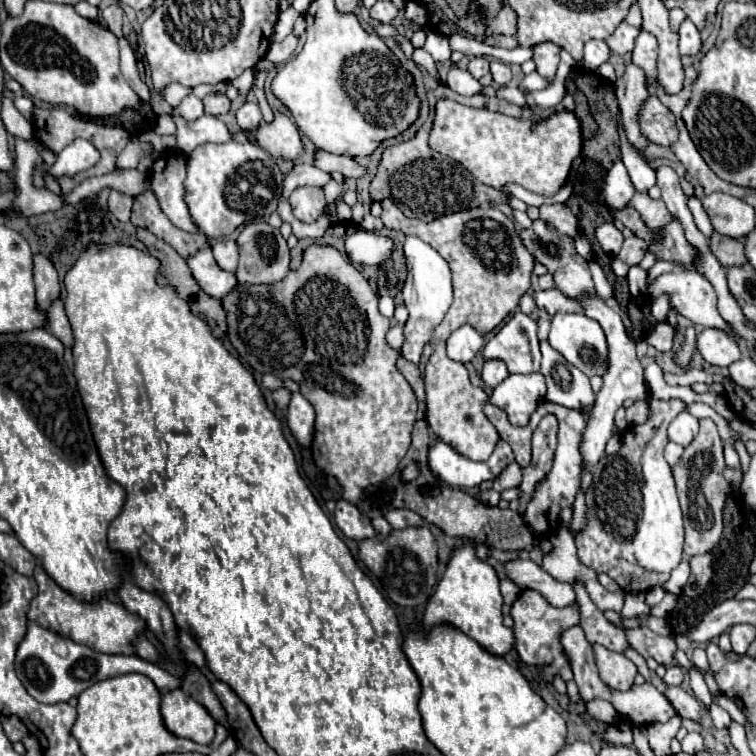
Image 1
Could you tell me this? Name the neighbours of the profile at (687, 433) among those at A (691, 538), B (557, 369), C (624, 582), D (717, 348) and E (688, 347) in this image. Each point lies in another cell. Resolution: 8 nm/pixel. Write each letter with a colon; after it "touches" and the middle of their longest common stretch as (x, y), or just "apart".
A: touches (695, 436)
B: apart
C: touches (670, 422)
D: apart
E: apart

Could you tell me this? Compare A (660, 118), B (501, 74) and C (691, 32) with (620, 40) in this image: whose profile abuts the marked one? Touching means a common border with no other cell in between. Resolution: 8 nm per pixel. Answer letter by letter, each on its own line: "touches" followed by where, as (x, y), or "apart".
A: apart
B: apart
C: apart

